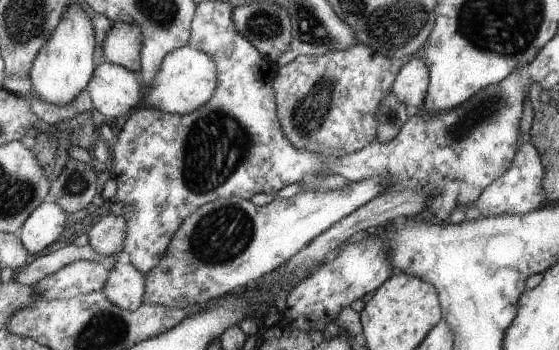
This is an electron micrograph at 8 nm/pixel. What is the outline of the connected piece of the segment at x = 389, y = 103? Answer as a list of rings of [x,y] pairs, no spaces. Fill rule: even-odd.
[[[391,90],[379,107],[376,142],[387,143],[394,140],[404,124],[408,122],[408,118],[406,105],[401,103]]]

